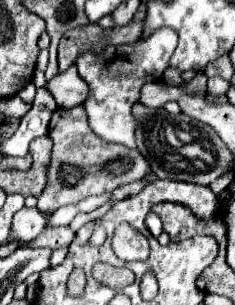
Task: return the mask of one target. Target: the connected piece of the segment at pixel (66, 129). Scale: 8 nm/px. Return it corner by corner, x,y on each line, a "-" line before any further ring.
83,106
57,108
49,122
49,134
53,138
53,154
47,172
47,186
37,202
39,210
55,212
65,204
75,204
91,194
109,192
117,186
141,180
149,172
147,160
137,150
109,144
95,136
87,124
87,112

